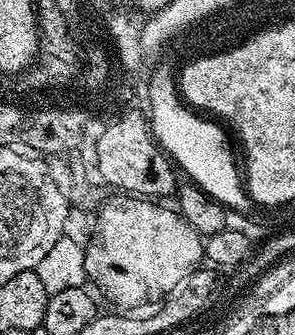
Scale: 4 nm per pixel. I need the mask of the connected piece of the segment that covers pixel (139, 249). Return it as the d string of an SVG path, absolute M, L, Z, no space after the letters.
M117 194L114 200L105 200L100 205L97 216L97 229L85 244L85 274L92 287L102 292L121 310L137 310L140 304L160 302L182 278L202 267L205 255L203 237L184 219L181 213L172 208L164 208L164 203L153 198L142 198L132 194Z

